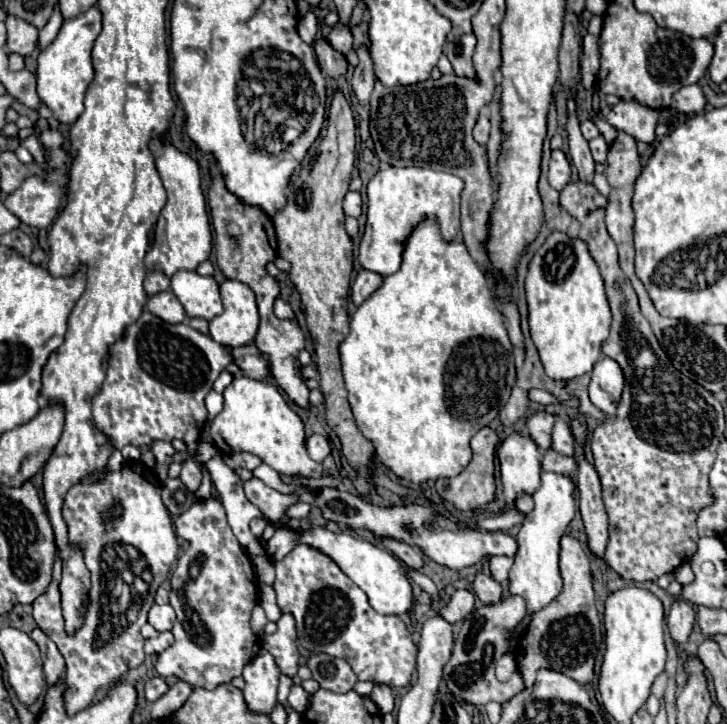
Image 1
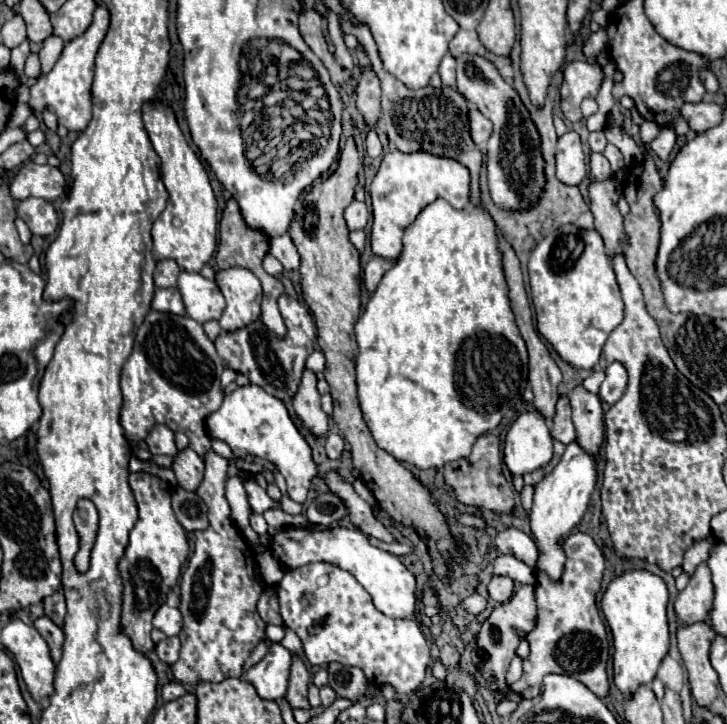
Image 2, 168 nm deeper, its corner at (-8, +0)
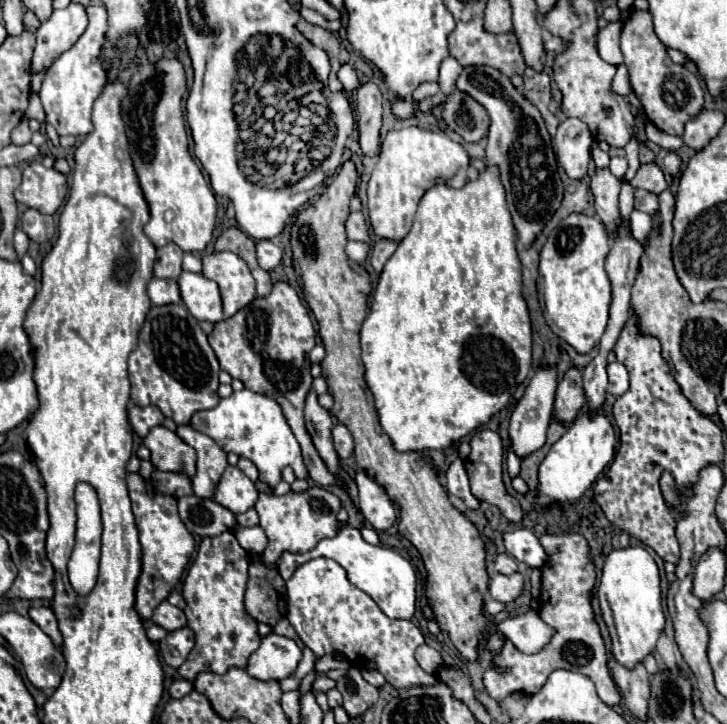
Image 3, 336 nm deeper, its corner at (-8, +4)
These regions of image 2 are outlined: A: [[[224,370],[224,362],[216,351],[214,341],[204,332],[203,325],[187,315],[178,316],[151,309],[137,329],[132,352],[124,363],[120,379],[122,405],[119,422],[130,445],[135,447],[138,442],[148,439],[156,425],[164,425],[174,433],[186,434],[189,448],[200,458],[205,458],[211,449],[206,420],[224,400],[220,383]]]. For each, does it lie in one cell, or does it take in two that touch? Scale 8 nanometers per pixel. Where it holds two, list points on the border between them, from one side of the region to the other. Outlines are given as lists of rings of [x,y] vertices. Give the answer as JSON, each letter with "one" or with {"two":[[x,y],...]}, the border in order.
{"A":"one"}

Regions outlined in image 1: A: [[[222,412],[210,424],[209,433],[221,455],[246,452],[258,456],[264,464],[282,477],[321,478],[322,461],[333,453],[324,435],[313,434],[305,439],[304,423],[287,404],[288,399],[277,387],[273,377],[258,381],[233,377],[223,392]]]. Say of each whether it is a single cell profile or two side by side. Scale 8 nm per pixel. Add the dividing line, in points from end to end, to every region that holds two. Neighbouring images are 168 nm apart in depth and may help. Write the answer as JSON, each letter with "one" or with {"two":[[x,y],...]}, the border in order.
{"A":{"two":[[305,439],[304,444],[307,453],[321,463]]}}

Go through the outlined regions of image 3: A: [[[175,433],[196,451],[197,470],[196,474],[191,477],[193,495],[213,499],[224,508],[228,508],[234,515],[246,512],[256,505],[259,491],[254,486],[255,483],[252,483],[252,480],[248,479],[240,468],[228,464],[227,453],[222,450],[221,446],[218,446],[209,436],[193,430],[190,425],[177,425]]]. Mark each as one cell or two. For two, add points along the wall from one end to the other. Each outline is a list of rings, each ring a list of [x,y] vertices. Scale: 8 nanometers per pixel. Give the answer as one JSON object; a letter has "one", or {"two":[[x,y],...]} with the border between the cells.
{"A":{"two":[[228,464],[217,481],[213,498]]}}

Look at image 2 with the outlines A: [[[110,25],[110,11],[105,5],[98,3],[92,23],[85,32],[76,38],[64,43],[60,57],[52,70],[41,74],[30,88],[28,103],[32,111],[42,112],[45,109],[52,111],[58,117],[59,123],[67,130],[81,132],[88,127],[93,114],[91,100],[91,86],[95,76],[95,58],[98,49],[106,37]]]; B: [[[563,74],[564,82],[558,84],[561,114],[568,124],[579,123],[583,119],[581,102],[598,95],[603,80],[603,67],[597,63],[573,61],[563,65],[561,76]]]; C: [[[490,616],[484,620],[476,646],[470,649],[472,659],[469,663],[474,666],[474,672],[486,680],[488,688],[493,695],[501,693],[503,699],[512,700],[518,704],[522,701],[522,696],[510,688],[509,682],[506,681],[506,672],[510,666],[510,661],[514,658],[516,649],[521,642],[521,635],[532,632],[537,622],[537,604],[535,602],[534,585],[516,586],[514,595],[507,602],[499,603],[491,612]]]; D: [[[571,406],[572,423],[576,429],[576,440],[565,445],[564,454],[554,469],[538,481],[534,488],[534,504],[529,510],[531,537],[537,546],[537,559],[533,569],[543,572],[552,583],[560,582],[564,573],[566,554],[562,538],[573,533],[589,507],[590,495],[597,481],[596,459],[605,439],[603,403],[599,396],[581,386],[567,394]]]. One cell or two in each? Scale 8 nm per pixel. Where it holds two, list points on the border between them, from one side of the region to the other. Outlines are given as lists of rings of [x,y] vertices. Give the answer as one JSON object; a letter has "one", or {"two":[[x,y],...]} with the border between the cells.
{"A":"one","B":"one","C":"one","D":{"two":[[575,442],[585,451],[595,459]]}}

